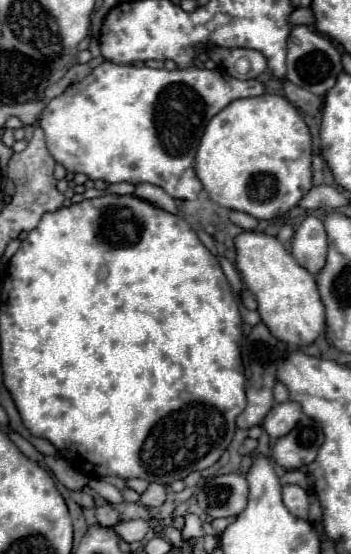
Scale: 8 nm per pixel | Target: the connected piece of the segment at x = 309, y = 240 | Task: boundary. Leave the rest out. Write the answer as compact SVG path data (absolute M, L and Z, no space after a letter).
M308 216L292 238L292 256L296 262L316 276L326 264L326 230L320 218Z

